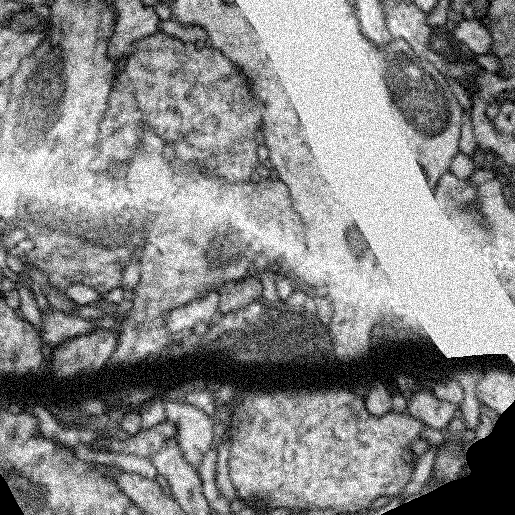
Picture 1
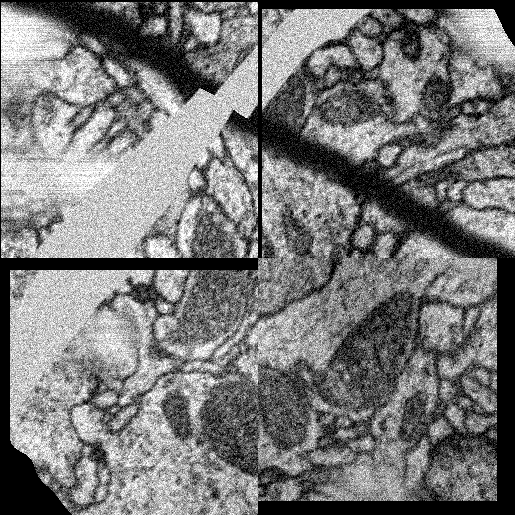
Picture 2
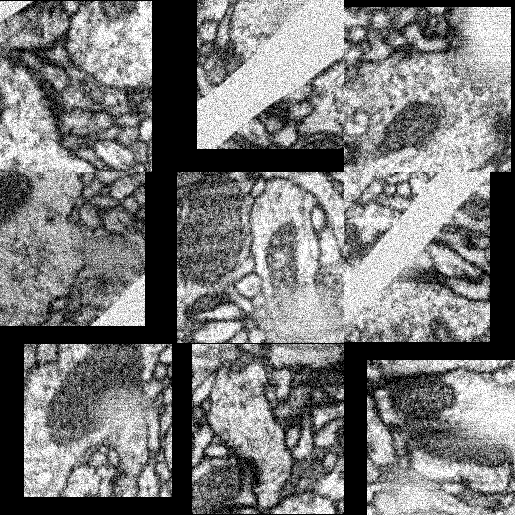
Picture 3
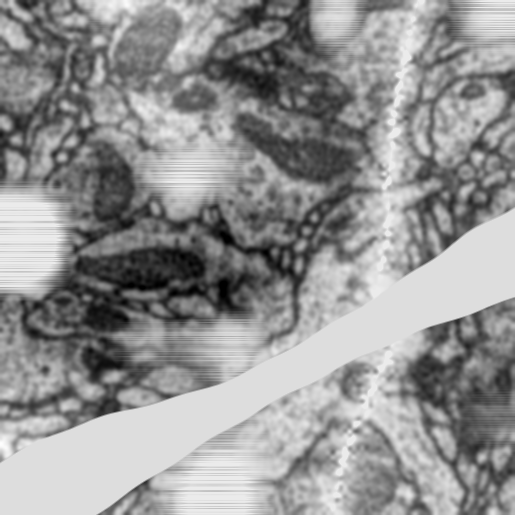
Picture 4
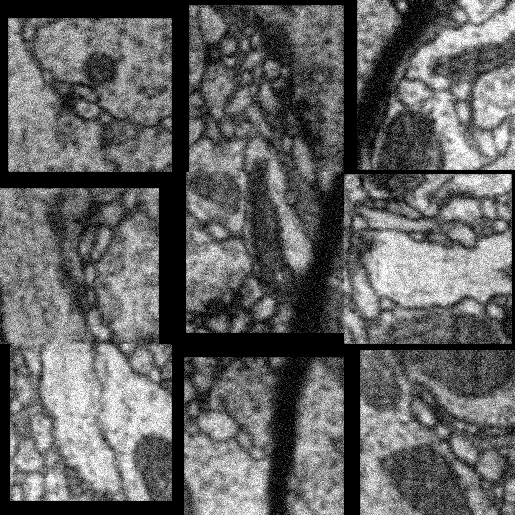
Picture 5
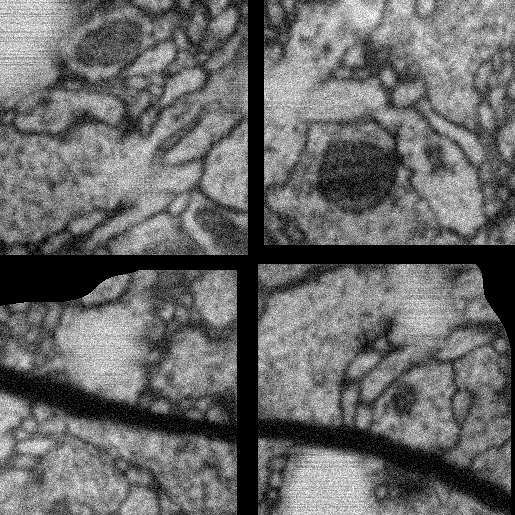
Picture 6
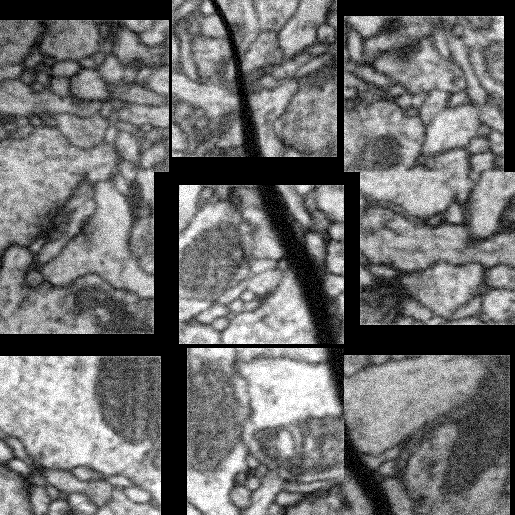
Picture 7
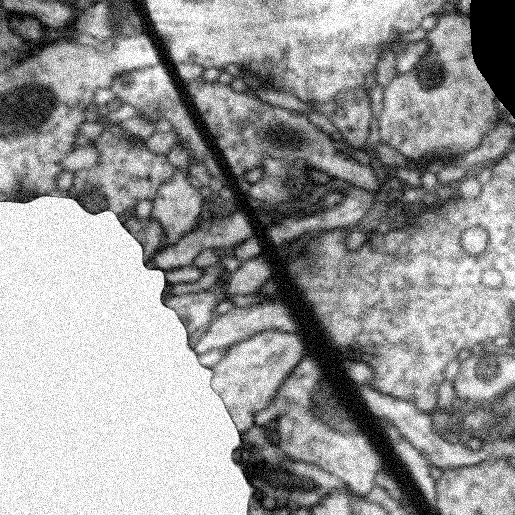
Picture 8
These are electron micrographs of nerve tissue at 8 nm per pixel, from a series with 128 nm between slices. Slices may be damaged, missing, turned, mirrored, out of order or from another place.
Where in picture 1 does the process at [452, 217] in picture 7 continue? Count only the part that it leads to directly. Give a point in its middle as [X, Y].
[135, 22]

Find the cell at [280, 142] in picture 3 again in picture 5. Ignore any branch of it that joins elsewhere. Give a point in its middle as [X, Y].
[250, 291]

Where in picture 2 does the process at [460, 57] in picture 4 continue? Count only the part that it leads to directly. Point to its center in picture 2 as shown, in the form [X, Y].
[470, 277]

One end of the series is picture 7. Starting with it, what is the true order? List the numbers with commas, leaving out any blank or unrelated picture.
7, 2, 1, 4, 6, 8, 5, 3

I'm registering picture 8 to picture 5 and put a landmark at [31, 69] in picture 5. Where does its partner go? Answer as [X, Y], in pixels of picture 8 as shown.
[428, 2]

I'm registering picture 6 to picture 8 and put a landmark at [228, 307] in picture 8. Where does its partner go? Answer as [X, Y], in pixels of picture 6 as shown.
[213, 107]

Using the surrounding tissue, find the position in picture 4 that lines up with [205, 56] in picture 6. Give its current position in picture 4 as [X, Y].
[230, 304]

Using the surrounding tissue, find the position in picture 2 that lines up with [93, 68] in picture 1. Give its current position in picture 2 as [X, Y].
[389, 148]

